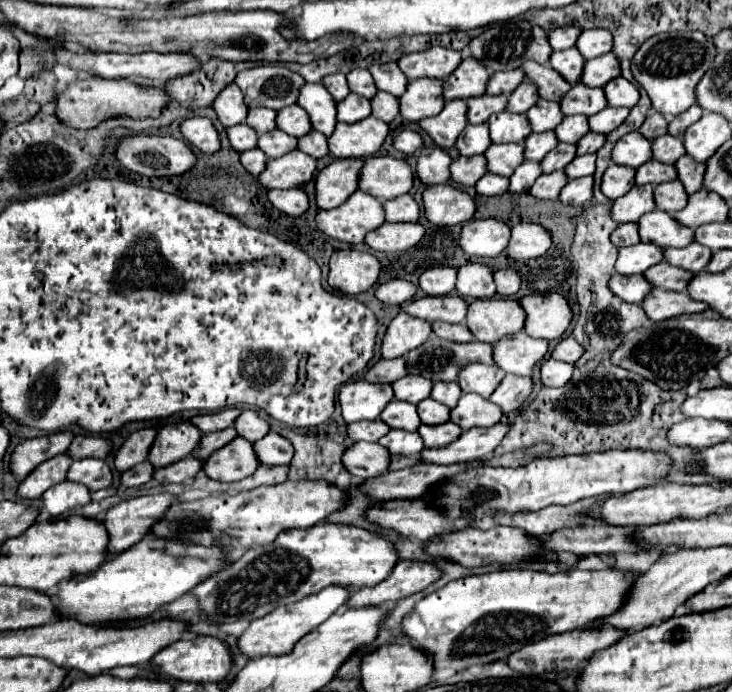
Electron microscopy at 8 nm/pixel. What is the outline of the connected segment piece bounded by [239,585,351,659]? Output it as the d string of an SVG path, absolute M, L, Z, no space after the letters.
M329 585L329 587L325 587L325 591L321 591L317 595L309 595L297 603L291 603L289 607L279 607L277 611L271 611L269 615L251 621L247 631L239 637L239 647L251 659L263 657L263 655L285 655L295 647L295 643L301 637L311 633L315 627L319 627L323 621L327 621L337 609L341 609L349 601L349 597L351 597L351 593L347 587Z

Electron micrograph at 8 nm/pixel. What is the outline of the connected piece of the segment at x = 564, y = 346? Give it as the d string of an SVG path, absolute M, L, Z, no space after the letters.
M565 337L565 339L555 347L555 351L551 353L551 357L557 359L557 361L565 361L565 363L577 363L579 357L583 355L583 351L585 351L585 349L583 349L573 337Z

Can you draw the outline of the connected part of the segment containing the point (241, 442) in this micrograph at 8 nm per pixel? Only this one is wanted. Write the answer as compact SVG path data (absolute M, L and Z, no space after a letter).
M245 437L233 439L233 443L221 447L221 451L215 451L205 461L205 473L211 479L217 481L239 481L243 477L249 477L259 467L257 453L253 449L253 443Z

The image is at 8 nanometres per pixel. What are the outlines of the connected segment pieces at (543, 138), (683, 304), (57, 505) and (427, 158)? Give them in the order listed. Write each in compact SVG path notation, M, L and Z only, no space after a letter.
M555 131L545 133L531 133L529 139L525 139L525 159L541 161L553 147L557 147L557 135Z
M657 287L645 297L643 309L645 309L645 313L649 315L651 321L663 321L663 319L685 315L685 313L707 311L709 305L691 299L687 293L663 291L661 287Z
M63 481L57 487L51 487L49 491L45 491L45 495L41 499L43 499L45 509L51 515L61 515L61 513L71 511L73 507L81 507L81 505L89 503L91 491L81 483Z
M433 145L433 147L423 147L421 155L417 159L417 175L425 185L439 185L439 183L449 183L451 179L451 157L445 149Z

